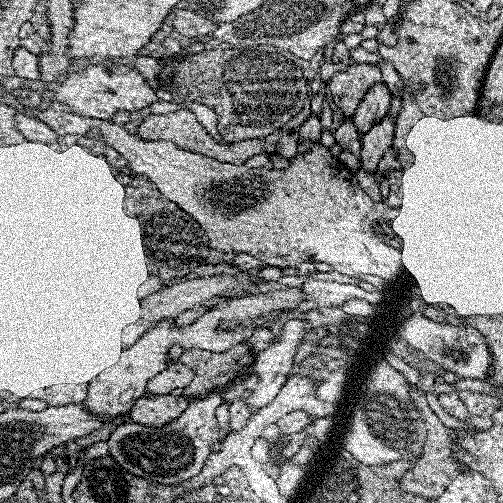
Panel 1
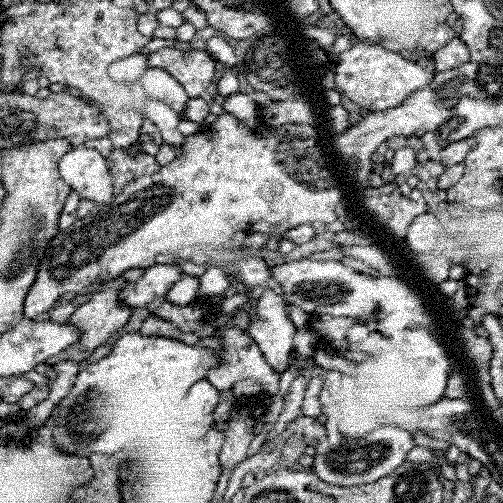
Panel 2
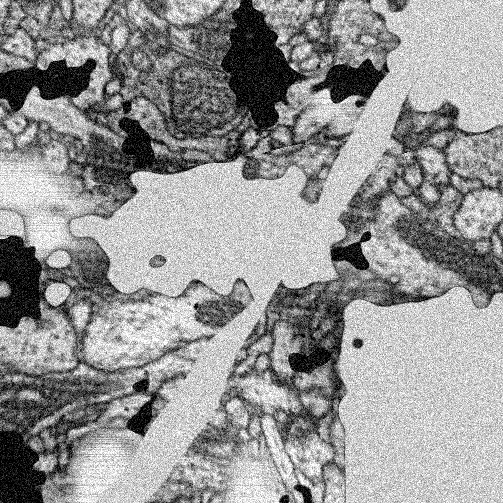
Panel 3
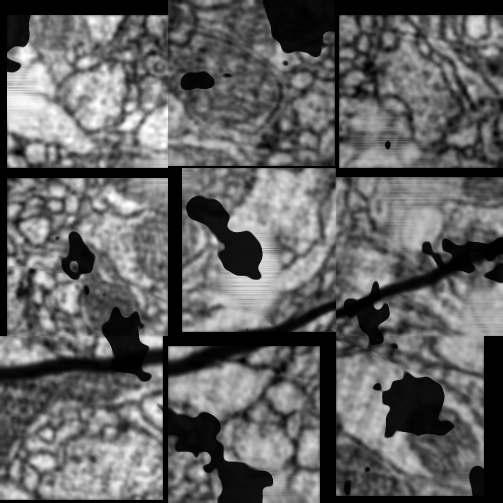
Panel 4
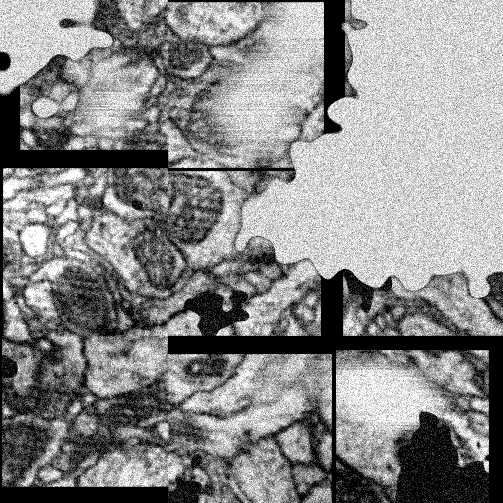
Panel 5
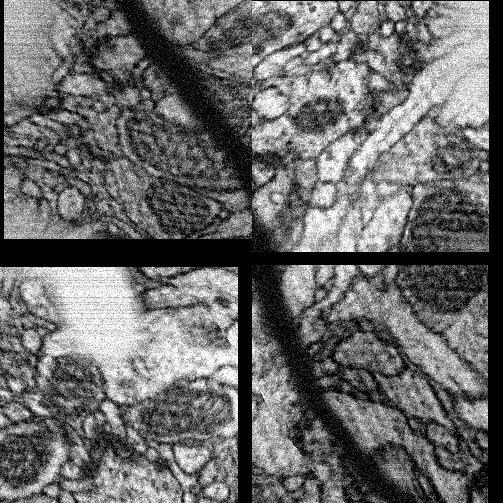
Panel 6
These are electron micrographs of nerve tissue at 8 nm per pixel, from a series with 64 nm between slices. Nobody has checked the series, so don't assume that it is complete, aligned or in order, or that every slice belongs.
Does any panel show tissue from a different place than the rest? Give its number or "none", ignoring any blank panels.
none

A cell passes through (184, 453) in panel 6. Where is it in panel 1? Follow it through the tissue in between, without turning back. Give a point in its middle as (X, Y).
(154, 412)

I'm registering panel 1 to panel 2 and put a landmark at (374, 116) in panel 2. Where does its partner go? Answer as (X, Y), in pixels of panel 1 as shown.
(115, 125)

